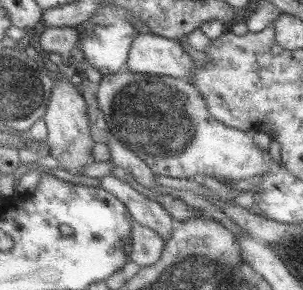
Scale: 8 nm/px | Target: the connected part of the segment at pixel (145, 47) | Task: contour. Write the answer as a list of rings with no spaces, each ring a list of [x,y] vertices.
[[[139,33],[133,37],[125,68],[187,81],[199,64],[191,59],[178,40]]]

